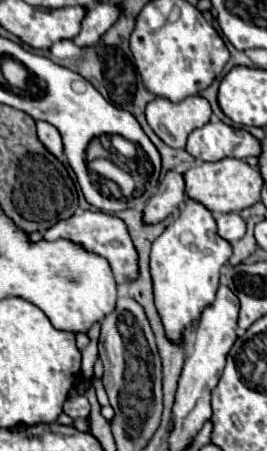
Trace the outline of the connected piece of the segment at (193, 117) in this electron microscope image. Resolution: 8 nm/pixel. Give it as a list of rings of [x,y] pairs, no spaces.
[[[189,96],[179,104],[155,98],[145,110],[151,130],[171,148],[185,148],[187,136],[209,122],[211,106],[203,96]]]

